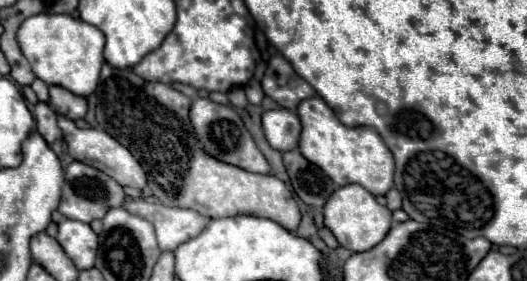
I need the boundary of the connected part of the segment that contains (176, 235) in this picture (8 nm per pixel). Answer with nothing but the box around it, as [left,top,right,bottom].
[125,200,209,252]

